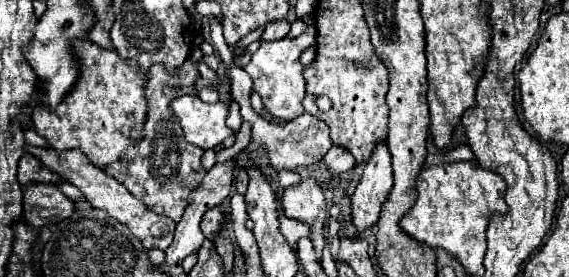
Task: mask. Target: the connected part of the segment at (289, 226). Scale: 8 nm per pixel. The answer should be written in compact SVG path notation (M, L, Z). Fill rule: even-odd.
M285 214L279 216L279 228L281 228L281 234L285 236L285 240L291 244L291 248L295 248L297 240L307 236L309 234L309 228L305 226L305 232L301 232L301 226L297 222L293 222L291 218L287 218Z

